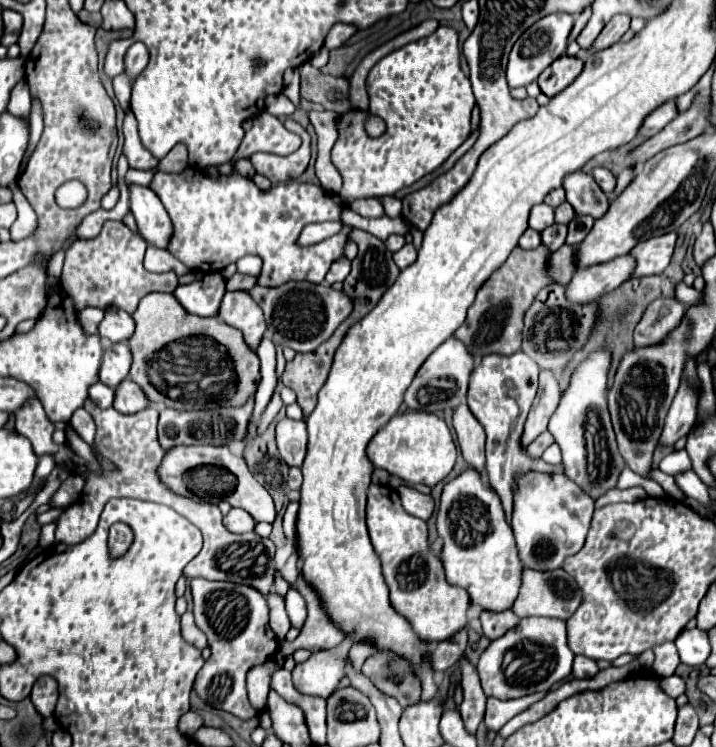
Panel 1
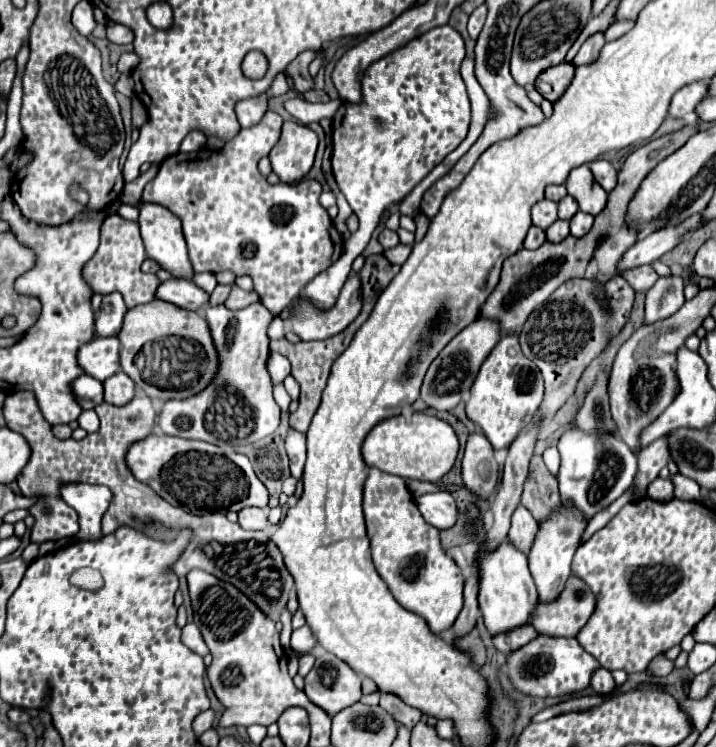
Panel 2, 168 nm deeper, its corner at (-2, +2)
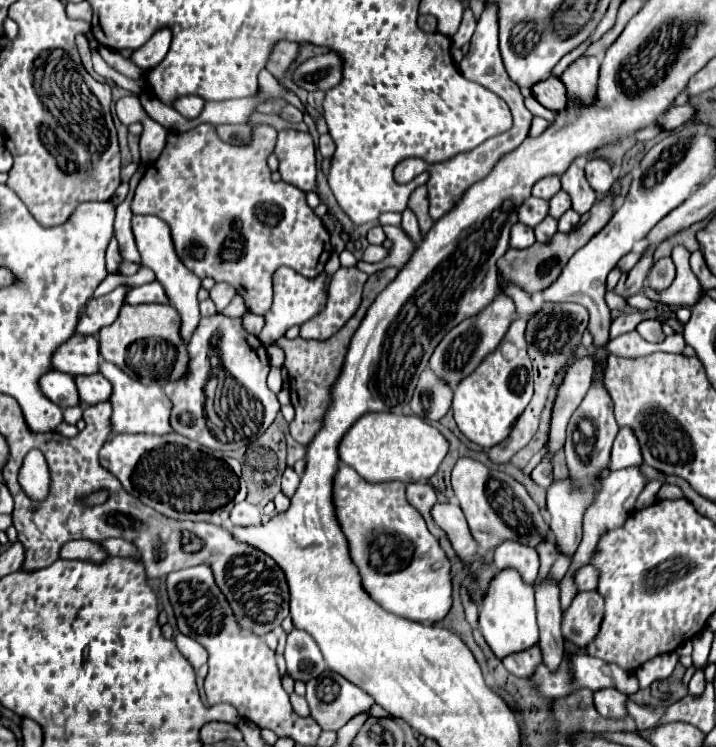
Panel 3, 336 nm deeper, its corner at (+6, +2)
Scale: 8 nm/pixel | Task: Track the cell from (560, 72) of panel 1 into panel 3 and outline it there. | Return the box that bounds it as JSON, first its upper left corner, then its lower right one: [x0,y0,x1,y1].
[532,77,568,111]

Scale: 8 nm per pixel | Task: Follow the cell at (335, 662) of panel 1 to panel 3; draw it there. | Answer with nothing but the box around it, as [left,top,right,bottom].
[306,675,374,731]

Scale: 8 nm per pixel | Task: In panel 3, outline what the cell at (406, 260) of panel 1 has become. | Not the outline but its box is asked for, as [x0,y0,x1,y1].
[362,245,388,263]

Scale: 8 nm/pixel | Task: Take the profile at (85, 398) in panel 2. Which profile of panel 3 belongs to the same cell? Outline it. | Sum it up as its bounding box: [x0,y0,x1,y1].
[38,371,80,409]

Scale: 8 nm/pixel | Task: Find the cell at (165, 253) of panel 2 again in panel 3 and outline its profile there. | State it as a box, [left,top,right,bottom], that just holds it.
[132,215,200,343]

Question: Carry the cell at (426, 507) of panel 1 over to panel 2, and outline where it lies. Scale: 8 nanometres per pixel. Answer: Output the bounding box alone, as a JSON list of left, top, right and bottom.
[416,491,458,529]

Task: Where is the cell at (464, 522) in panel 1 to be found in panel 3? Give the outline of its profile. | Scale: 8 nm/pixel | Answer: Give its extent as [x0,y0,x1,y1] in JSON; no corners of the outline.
[480,571,538,659]

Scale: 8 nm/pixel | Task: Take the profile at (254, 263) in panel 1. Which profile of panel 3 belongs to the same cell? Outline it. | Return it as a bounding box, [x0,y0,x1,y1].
[222,295,246,317]

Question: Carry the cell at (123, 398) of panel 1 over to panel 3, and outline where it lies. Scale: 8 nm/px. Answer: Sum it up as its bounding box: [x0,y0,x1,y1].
[76,373,112,405]

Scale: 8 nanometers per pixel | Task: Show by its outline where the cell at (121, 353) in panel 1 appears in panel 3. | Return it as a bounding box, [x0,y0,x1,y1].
[52,335,100,375]

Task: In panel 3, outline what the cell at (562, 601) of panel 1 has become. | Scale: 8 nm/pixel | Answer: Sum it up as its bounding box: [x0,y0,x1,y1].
[562,593,604,647]

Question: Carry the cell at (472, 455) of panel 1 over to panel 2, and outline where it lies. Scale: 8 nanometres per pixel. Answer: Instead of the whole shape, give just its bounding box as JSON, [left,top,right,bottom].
[462,431,498,499]

